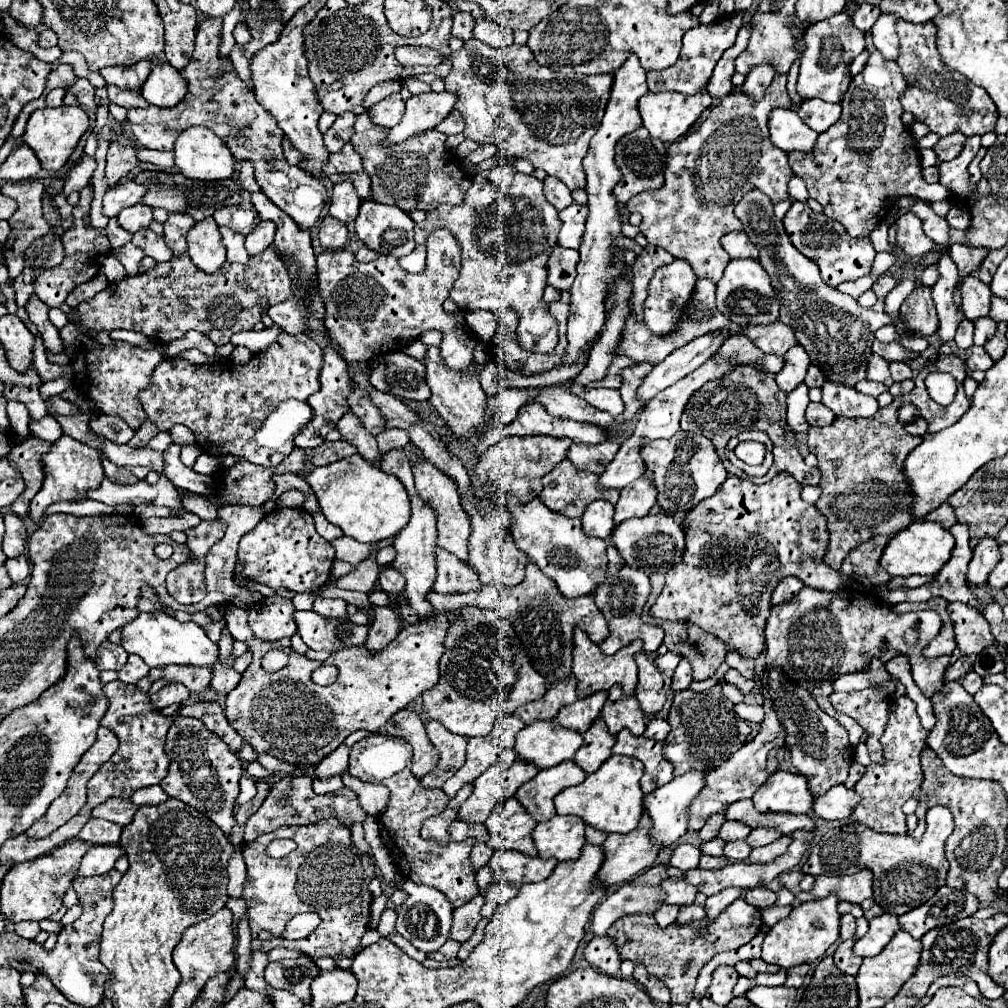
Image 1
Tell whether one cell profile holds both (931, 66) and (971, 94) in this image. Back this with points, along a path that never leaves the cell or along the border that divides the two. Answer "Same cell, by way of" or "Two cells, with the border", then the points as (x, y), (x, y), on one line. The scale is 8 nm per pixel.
Same cell, by way of (949, 78), (967, 91)

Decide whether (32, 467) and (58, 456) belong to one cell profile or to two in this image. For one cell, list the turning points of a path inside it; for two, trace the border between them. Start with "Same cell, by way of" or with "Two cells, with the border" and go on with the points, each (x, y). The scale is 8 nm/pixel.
Two cells, with the border (27, 519), (29, 517), (30, 502), (38, 494), (44, 483), (41, 457), (46, 452), (49, 452), (50, 448), (53, 448), (53, 443)

